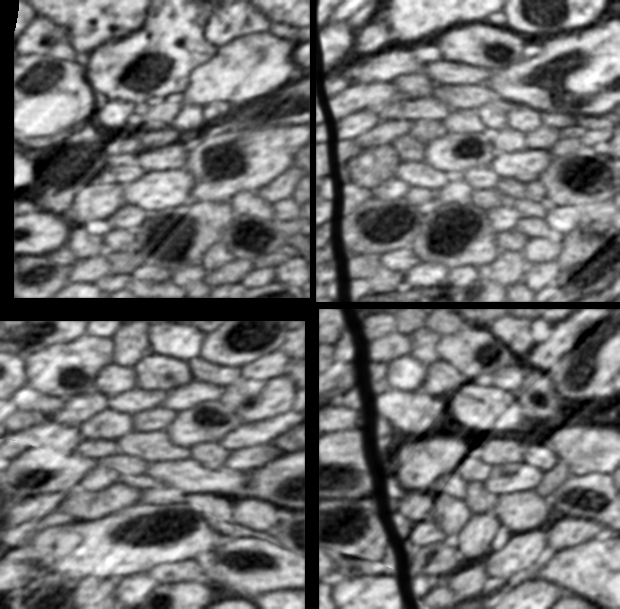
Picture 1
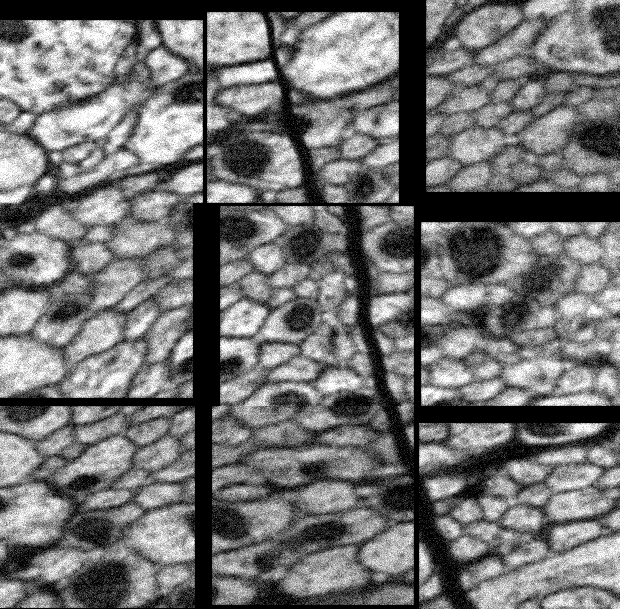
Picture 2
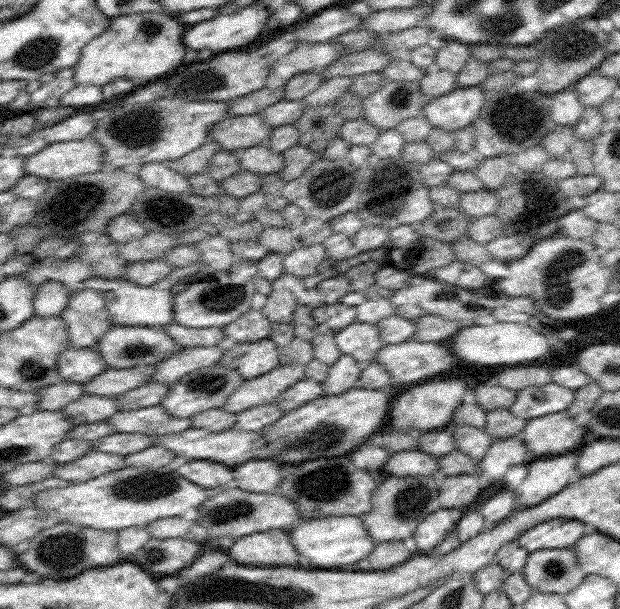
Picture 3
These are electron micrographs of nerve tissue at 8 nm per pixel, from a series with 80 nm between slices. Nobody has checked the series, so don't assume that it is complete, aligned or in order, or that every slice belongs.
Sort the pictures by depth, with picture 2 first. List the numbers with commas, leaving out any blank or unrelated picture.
2, 3, 1

